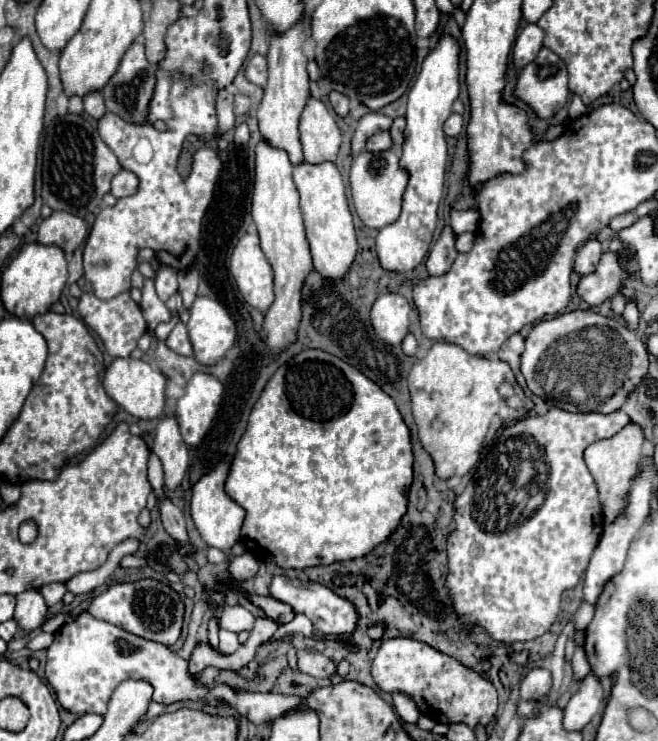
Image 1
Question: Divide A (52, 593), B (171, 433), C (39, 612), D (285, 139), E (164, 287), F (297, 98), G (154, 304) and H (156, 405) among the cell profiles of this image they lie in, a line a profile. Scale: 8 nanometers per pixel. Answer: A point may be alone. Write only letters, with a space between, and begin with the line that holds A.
A
B
C
D F
E
G
H

